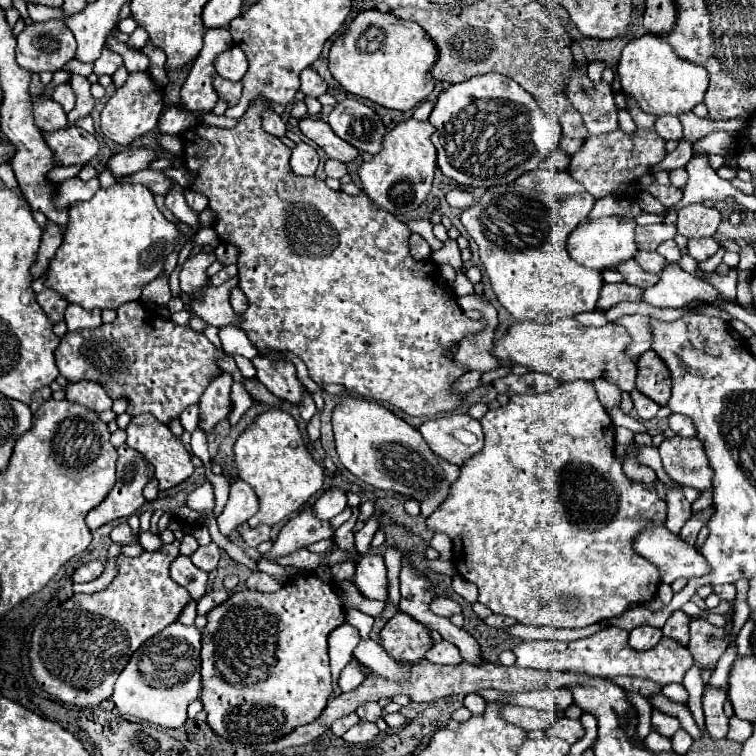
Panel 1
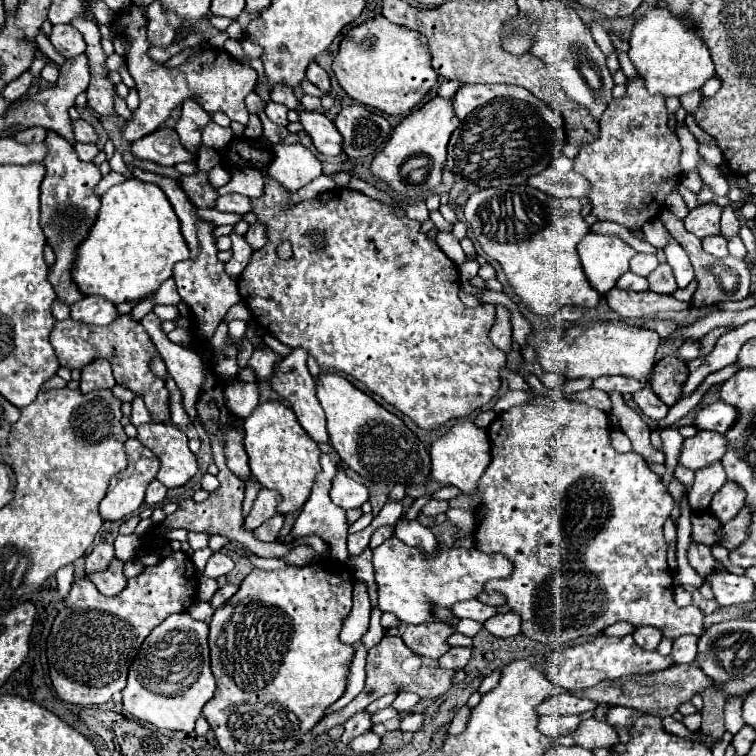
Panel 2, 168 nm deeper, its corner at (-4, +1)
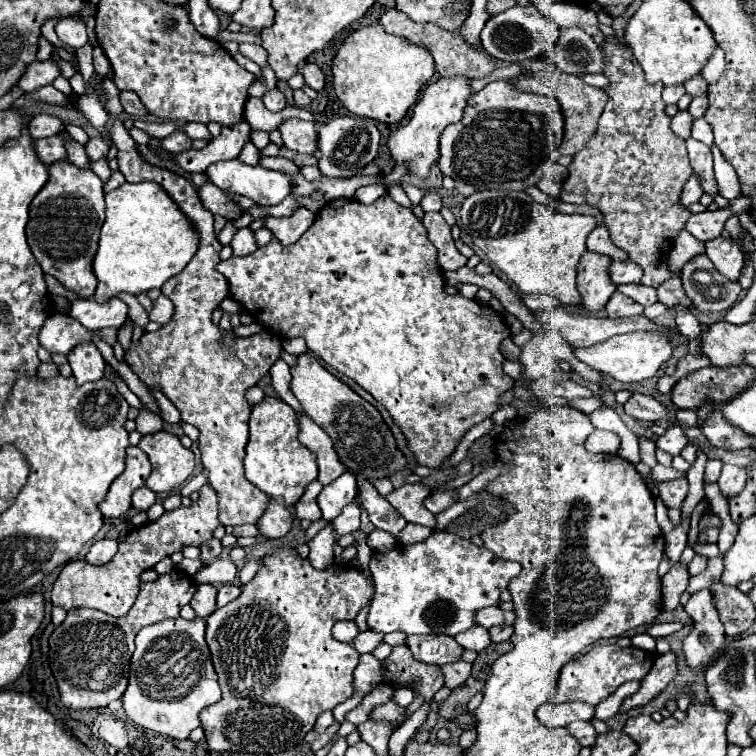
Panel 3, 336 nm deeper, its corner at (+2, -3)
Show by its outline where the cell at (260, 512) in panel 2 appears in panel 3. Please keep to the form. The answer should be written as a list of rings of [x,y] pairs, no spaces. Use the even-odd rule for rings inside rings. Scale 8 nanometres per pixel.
[[[269,500],[267,510],[263,512],[263,516],[257,522],[257,528],[267,538],[281,538],[291,528],[291,514],[281,502]]]

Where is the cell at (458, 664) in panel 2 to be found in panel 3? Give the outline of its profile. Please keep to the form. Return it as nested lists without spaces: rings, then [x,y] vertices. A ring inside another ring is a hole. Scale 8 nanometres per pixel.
[[[457,660],[457,662],[451,662],[451,664],[441,666],[441,672],[445,676],[445,686],[457,688],[459,684],[463,684],[469,678],[471,664],[465,662],[465,660]]]

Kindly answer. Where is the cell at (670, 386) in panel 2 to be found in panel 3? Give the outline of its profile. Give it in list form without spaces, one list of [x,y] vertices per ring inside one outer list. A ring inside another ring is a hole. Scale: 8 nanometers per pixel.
[[[743,364],[741,368],[707,366],[695,370],[673,386],[671,402],[675,404],[675,408],[697,410],[707,398],[715,402],[729,400],[729,396],[737,396],[749,386],[753,374],[755,370],[747,364]]]

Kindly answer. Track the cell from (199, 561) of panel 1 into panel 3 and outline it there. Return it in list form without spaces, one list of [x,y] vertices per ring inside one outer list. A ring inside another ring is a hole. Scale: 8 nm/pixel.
[[[213,560],[197,570],[195,584],[227,584],[237,576],[237,568],[231,560]]]

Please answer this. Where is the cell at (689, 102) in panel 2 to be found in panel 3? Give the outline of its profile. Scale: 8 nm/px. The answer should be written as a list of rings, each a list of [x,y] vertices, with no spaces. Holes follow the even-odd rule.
[[[695,76],[693,80],[689,80],[689,84],[685,84],[685,92],[691,96],[705,96],[707,94],[707,82],[701,76]]]

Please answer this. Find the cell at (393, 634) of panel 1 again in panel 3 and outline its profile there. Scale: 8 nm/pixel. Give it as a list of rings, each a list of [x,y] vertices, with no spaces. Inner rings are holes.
[[[423,634],[423,636],[407,636],[407,646],[413,656],[425,664],[449,664],[461,658],[463,648],[447,634]]]

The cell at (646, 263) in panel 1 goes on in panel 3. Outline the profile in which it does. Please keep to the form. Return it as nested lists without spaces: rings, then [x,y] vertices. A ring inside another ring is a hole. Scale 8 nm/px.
[[[615,260],[611,264],[609,274],[615,284],[631,284],[631,282],[639,282],[643,278],[643,270],[639,268],[639,264],[627,264],[627,262],[619,262],[619,260]]]

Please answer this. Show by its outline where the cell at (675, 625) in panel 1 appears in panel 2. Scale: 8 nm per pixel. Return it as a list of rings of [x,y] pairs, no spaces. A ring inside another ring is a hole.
[[[679,636],[673,642],[673,650],[671,650],[673,664],[691,664],[691,662],[695,662],[697,640],[699,640],[697,636]]]

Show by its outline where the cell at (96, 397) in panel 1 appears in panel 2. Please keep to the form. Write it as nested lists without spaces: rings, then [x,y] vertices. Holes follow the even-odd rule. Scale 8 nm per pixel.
[[[97,360],[95,364],[87,364],[87,368],[81,370],[81,392],[87,394],[97,388],[113,388],[115,378],[111,372],[111,364],[107,360]]]

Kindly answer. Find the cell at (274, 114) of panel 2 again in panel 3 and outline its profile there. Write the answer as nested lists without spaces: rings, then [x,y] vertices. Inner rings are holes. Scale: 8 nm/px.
[[[271,90],[263,96],[263,104],[269,112],[281,112],[287,104],[285,104],[285,96],[279,90]]]

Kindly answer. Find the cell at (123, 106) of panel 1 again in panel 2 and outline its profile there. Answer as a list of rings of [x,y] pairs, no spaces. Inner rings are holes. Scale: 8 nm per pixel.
[[[131,4],[123,12],[119,12],[111,26],[117,30],[121,38],[129,42],[129,50],[125,54],[125,64],[133,80],[137,82],[137,92],[139,92],[139,108],[133,112],[133,120],[127,122],[123,128],[123,138],[129,142],[139,140],[141,136],[147,136],[155,132],[171,114],[171,110],[179,104],[183,104],[187,98],[197,98],[201,108],[209,114],[223,112],[227,114],[233,122],[247,124],[249,122],[249,112],[245,106],[245,96],[255,88],[257,82],[257,72],[249,66],[239,64],[227,50],[223,48],[205,48],[193,56],[189,56],[181,66],[177,68],[167,68],[165,64],[159,64],[149,58],[147,50],[151,48],[151,42],[147,40],[147,16],[145,16],[145,6]]]

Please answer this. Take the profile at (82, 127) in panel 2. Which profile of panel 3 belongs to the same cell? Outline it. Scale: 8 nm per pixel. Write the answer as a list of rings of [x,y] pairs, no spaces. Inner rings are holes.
[[[89,138],[87,144],[85,144],[85,152],[91,160],[101,160],[107,156],[107,150],[109,150],[109,144],[103,140],[103,138]]]

